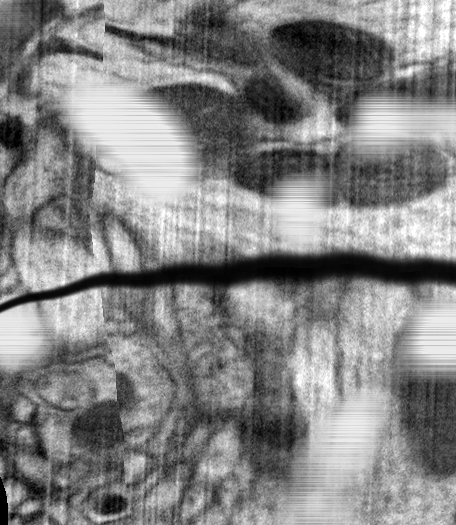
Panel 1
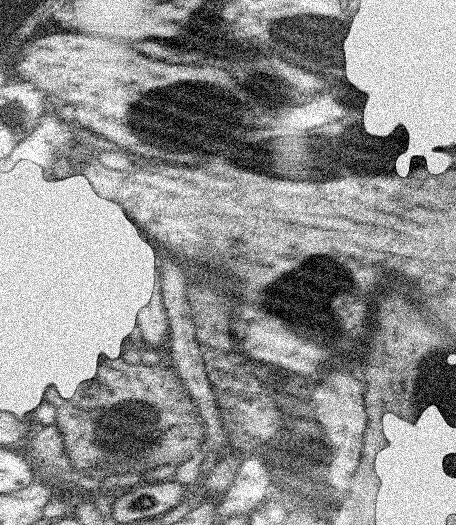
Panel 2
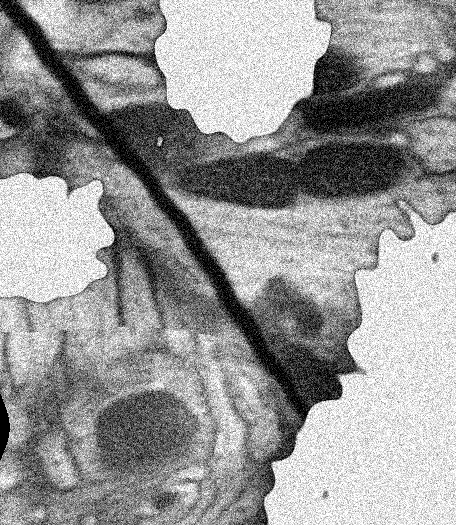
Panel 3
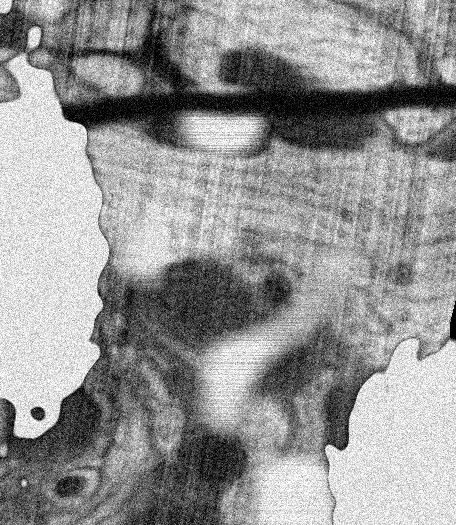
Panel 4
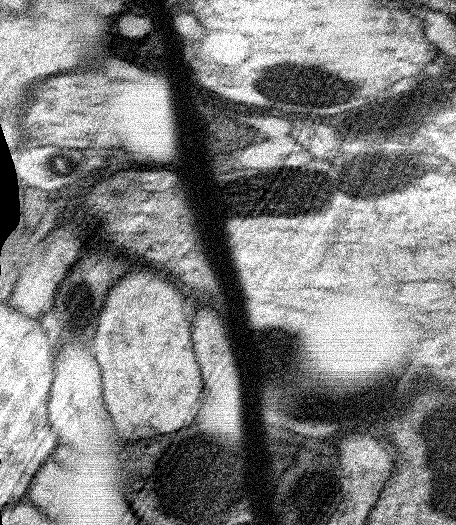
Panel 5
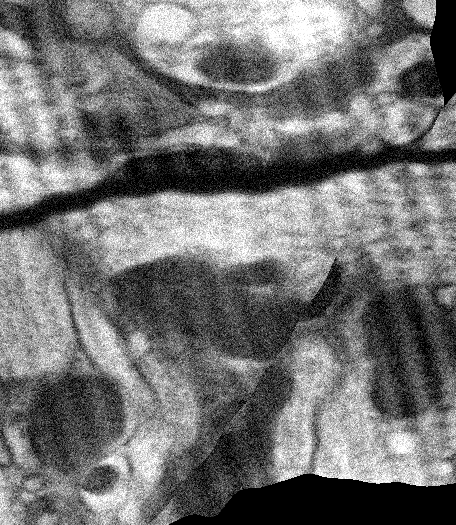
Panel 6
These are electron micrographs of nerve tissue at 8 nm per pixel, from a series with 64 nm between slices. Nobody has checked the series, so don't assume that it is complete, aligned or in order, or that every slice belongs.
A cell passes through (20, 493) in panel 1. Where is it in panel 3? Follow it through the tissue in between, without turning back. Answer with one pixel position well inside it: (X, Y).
(11, 511)

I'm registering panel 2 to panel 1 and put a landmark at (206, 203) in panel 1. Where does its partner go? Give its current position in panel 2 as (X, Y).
(213, 188)

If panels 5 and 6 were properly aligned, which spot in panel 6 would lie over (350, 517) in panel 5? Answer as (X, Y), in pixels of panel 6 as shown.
(298, 408)

